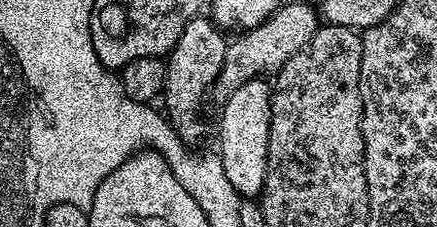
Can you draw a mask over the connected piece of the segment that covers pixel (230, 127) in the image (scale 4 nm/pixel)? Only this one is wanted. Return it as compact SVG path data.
M258 77L239 85L235 93L231 93L220 104L221 128L217 131L217 139L221 142L219 154L223 173L227 173L227 181L237 190L238 196L253 201L260 196L263 181L267 177L267 141L269 140L269 96L271 87L264 78Z

